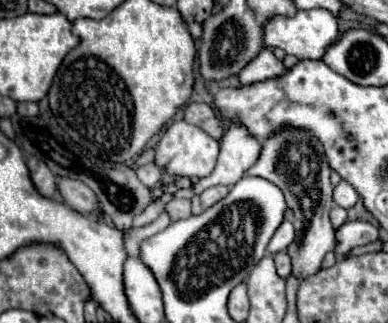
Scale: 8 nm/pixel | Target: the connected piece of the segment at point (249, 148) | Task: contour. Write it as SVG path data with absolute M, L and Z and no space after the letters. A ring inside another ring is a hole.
M230 125L220 143L220 155L218 155L218 163L212 175L200 179L192 189L186 191L186 195L192 197L194 191L202 193L204 189L214 187L214 185L232 187L256 163L260 155L260 147L262 147L260 141L254 139L244 127Z

